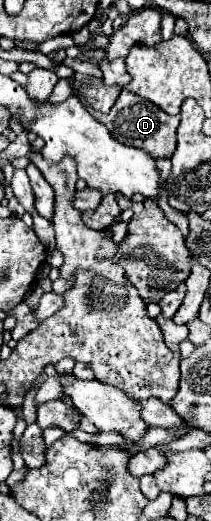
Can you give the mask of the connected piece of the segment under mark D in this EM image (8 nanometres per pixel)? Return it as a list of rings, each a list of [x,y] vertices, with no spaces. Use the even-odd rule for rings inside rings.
[[[125,89],[121,91],[119,99],[115,101],[115,105],[111,107],[109,113],[95,111],[85,99],[78,98],[97,121],[107,125],[109,133],[117,141],[133,145],[133,147],[139,147],[145,153],[149,153],[153,159],[169,159],[173,155],[173,151],[175,151],[175,131],[177,131],[179,119],[181,119],[179,115],[167,115],[163,109],[159,109],[151,101],[147,101],[147,99],[139,97],[139,95],[133,95],[133,93],[125,91]]]

